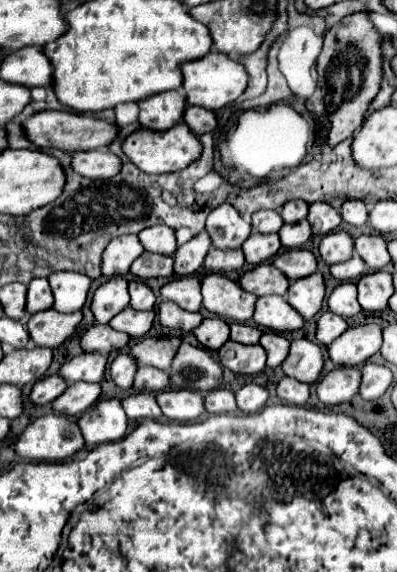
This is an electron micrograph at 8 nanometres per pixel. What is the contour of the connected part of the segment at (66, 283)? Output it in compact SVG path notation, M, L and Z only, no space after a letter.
M53 272L49 276L49 286L55 296L55 310L57 312L75 312L81 310L87 292L89 292L89 276L81 272Z

